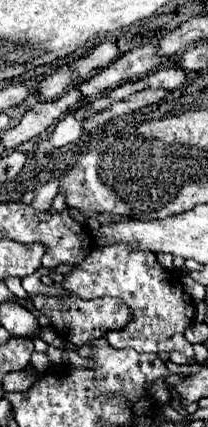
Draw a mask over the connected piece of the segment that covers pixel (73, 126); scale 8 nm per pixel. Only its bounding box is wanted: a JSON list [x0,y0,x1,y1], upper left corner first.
[49,107,92,148]

